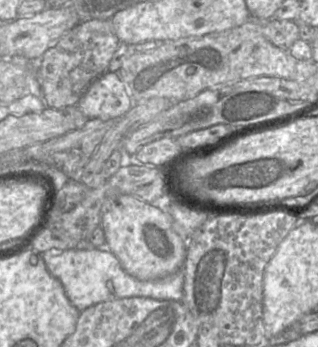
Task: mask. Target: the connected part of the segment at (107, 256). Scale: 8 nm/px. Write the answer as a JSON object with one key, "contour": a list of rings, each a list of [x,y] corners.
{"contour":[[[79,246],[67,250],[48,250],[41,254],[49,273],[61,283],[67,298],[79,311],[100,302],[126,297],[183,299],[183,268],[160,278],[139,280],[122,268],[118,258],[106,246]]]}

